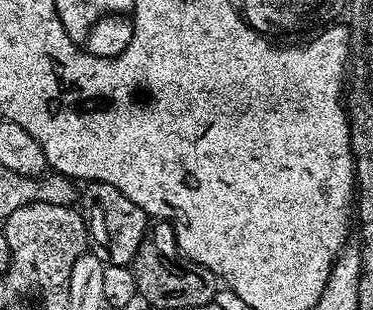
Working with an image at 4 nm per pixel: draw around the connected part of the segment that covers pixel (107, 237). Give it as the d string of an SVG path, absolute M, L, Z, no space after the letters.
M95 180L87 183L80 192L80 211L86 222L88 244L94 256L111 269L133 265L136 254L140 250L140 242L148 227L146 211L132 198L128 198L116 186L108 186L108 182Z

